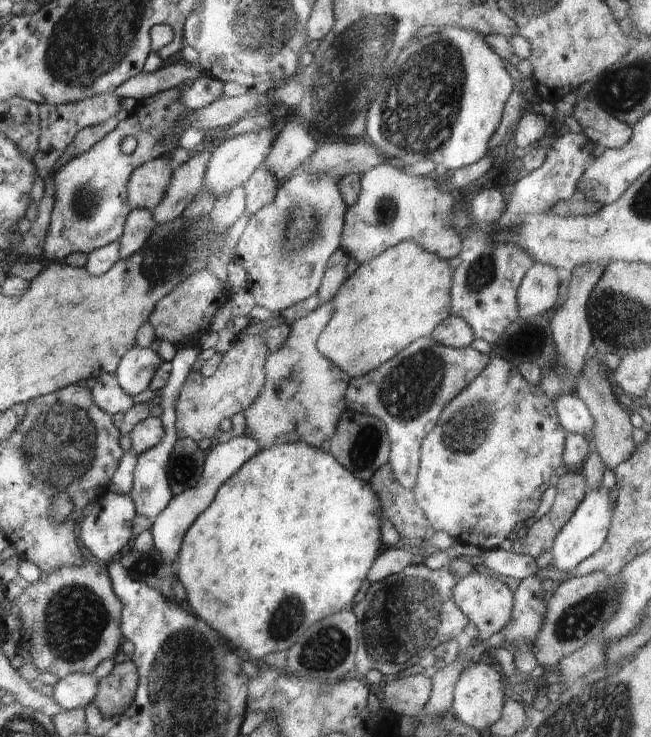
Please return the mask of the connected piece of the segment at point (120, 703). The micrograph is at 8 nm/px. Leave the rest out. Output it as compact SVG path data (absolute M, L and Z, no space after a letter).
M134 661L115 663L108 676L101 676L94 703L105 716L119 715L134 700L139 674Z

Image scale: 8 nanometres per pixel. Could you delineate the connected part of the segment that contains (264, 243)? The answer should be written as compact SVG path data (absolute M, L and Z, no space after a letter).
M299 169L280 184L270 204L249 216L236 254L247 272L248 289L256 305L280 314L320 288L330 257L341 246L348 206L339 185L340 178L334 173Z

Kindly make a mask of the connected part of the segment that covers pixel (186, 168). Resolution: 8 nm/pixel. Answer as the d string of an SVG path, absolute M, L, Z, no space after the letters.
M203 149L192 153L184 164L174 167L169 187L161 203L152 211L157 226L184 214L194 197L203 190L203 178L210 155L210 151Z

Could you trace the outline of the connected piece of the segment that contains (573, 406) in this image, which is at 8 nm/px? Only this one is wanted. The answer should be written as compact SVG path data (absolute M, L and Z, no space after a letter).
M575 393L554 400L559 423L567 433L580 433L588 438L595 432L595 418L586 403Z

